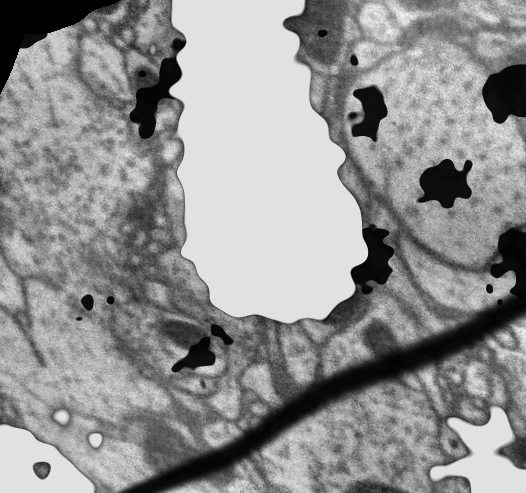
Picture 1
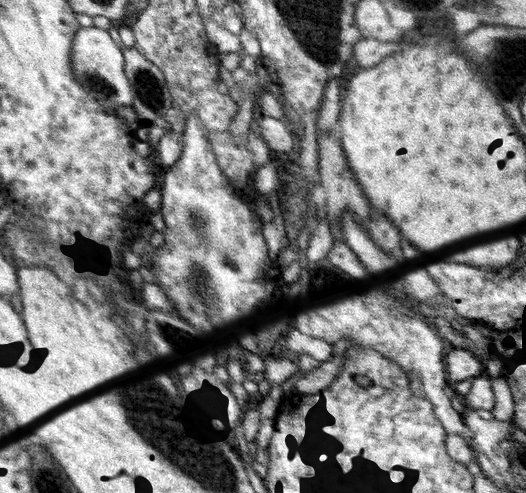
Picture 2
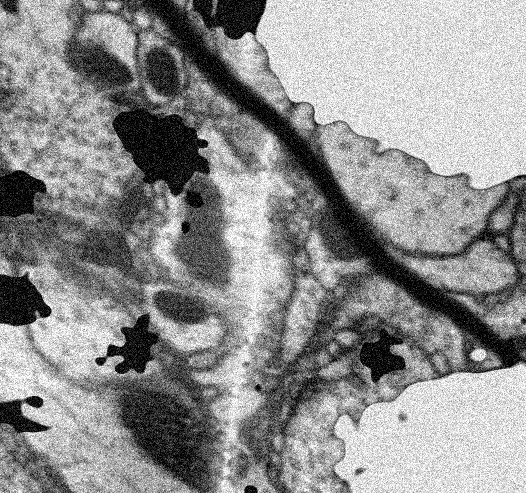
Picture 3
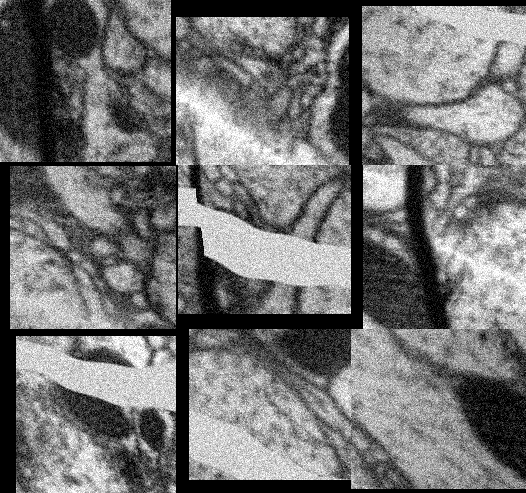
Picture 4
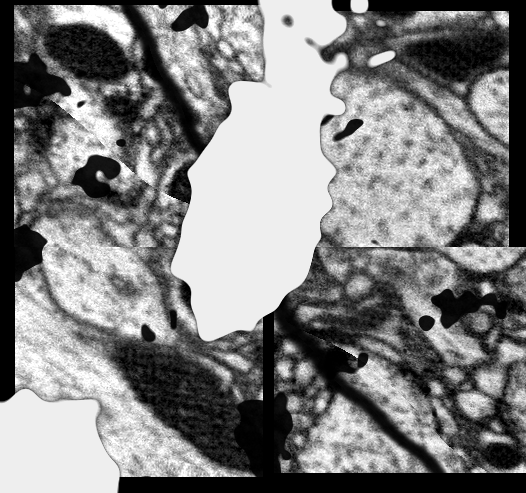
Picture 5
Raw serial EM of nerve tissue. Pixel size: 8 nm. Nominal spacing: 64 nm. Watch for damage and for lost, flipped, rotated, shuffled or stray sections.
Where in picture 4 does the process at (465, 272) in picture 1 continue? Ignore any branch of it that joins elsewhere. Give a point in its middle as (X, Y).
(493, 116)

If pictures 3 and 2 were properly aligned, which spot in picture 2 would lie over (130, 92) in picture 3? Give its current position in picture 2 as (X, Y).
(120, 107)

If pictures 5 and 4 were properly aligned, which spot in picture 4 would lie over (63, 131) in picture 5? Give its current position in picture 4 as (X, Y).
(46, 466)

